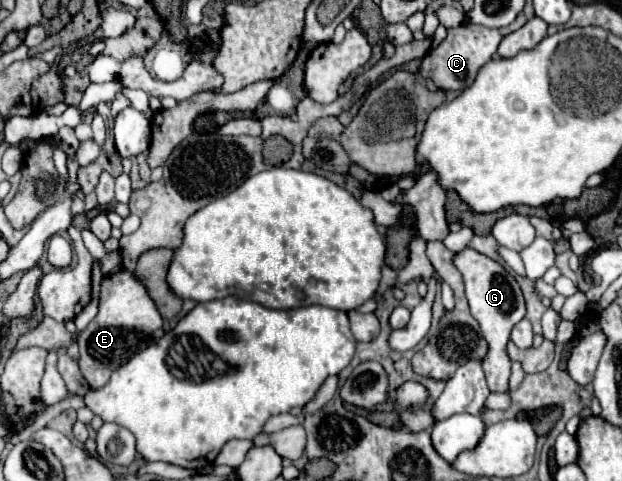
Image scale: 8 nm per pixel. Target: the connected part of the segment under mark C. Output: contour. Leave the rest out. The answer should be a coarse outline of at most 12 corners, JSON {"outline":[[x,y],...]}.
{"outline":[[448,28],[418,76],[466,90],[508,28]]}

